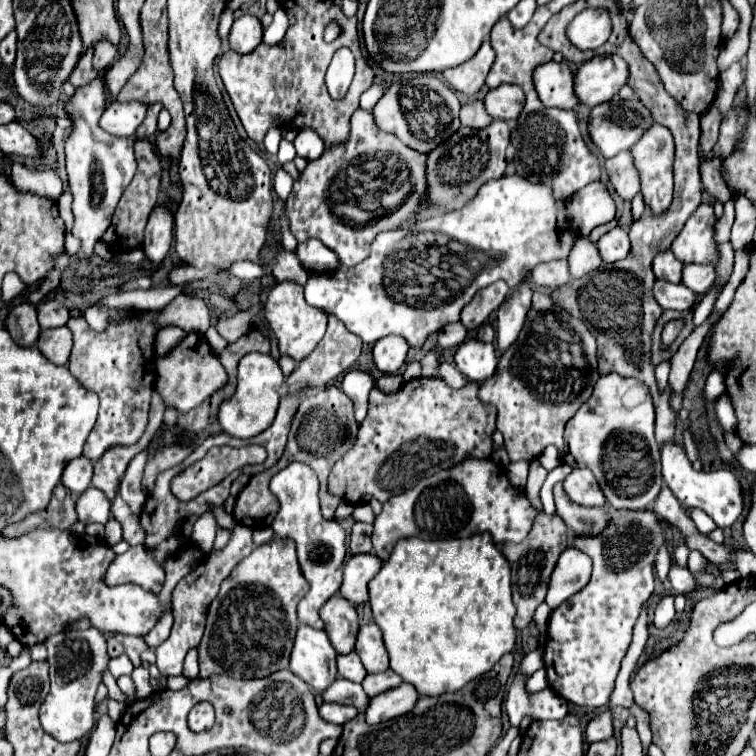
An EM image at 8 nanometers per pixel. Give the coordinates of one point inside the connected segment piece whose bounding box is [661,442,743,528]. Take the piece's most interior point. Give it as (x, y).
(719, 493)

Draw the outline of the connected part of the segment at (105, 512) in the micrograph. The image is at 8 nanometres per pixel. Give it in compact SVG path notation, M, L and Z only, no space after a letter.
M87 488L79 498L77 498L77 514L79 520L85 524L93 522L107 522L111 514L111 502L103 492L97 492L97 488Z

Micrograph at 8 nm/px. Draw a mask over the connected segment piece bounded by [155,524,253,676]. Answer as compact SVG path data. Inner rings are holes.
M237 524L233 528L233 536L229 540L229 544L223 550L213 550L209 552L205 560L201 560L183 580L179 580L179 584L173 590L171 596L171 604L173 604L173 616L175 616L175 624L171 630L171 636L155 650L157 654L157 668L163 676L179 676L183 672L183 658L187 654L189 648L199 646L201 636L203 636L203 628L206 625L206 611L213 602L213 596L217 596L221 582L231 574L231 570L245 558L249 556L253 550L253 540L251 540L251 528Z

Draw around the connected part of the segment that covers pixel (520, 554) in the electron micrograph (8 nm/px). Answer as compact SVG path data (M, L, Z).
M553 514L553 518L537 516L529 536L523 542L501 544L501 552L509 560L511 572L513 572L511 584L513 584L513 602L517 606L517 614L515 614L515 628L517 630L523 630L533 622L535 608L545 600L551 572L557 564L559 554L567 548L567 534L569 532L567 532L565 522L561 520L561 516L557 516L557 514Z

